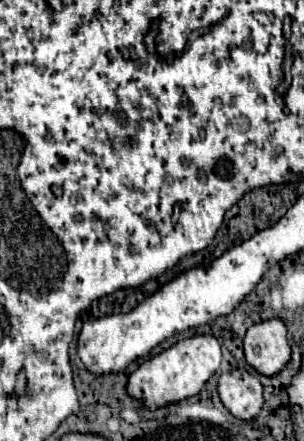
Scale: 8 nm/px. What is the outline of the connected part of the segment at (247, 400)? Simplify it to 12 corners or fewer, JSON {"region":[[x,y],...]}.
{"region":[[245,369],[221,373],[217,393],[243,421],[263,405],[259,377]]}

